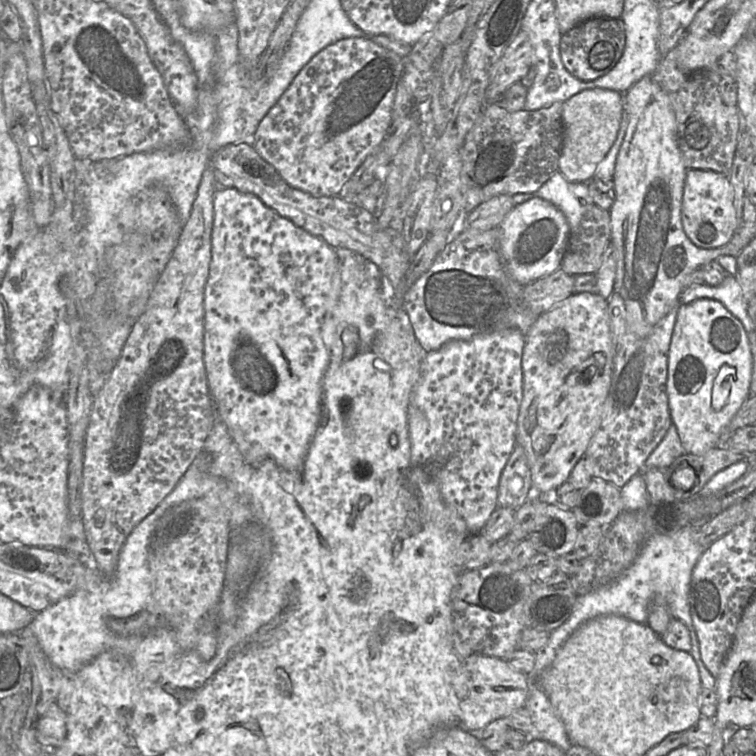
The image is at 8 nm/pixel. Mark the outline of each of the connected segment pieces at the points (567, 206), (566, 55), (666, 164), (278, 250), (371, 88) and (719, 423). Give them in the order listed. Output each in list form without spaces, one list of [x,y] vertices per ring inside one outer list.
[[[560,171],[555,172],[537,191],[517,193],[512,196],[512,201],[515,206],[535,197],[544,199],[560,209],[570,230],[579,225],[587,208],[594,204],[588,183],[571,182]]]
[[[593,17],[576,24],[560,39],[560,56],[564,67],[583,81],[595,80],[610,72],[620,60],[626,43],[622,18]]]
[[[646,75],[624,94],[624,110],[629,124],[616,159],[613,175],[615,200],[609,209],[610,244],[615,249],[616,259],[614,292],[623,298],[629,329],[639,337],[646,337],[679,302],[686,276],[721,256],[721,247],[700,248],[683,230],[681,210],[687,167],[678,147],[675,114],[667,93],[653,81],[651,75]]]
[[[217,188],[214,199],[212,259],[204,298],[204,365],[214,407],[228,436],[248,464],[256,465],[271,460],[287,471],[297,472],[302,469],[322,418],[323,378],[330,363],[330,351],[323,339],[323,329],[338,303],[341,288],[341,266],[333,247],[266,206],[257,196],[235,188]]]
[[[368,38],[342,39],[316,54],[258,124],[252,146],[292,187],[314,196],[336,196],[382,143],[391,125],[402,58]]]
[[[699,298],[678,310],[669,349],[667,394],[670,415],[686,453],[703,455],[720,444],[720,435],[750,394],[752,356],[747,333],[721,302]]]

